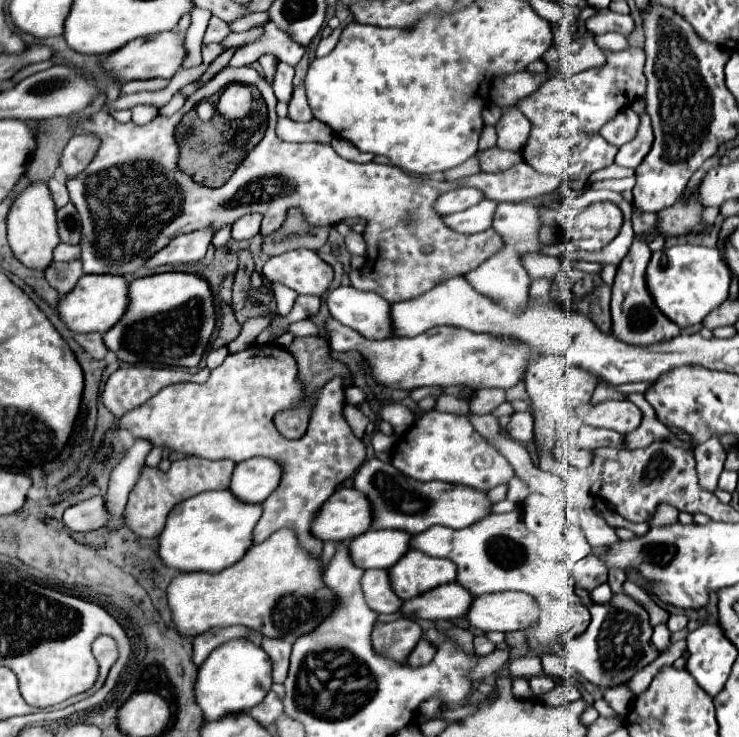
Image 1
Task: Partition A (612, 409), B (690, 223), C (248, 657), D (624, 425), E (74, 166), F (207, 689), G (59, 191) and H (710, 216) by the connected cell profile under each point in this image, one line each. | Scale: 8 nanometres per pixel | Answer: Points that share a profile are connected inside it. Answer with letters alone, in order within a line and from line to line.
A D
B
C F
E
G
H

